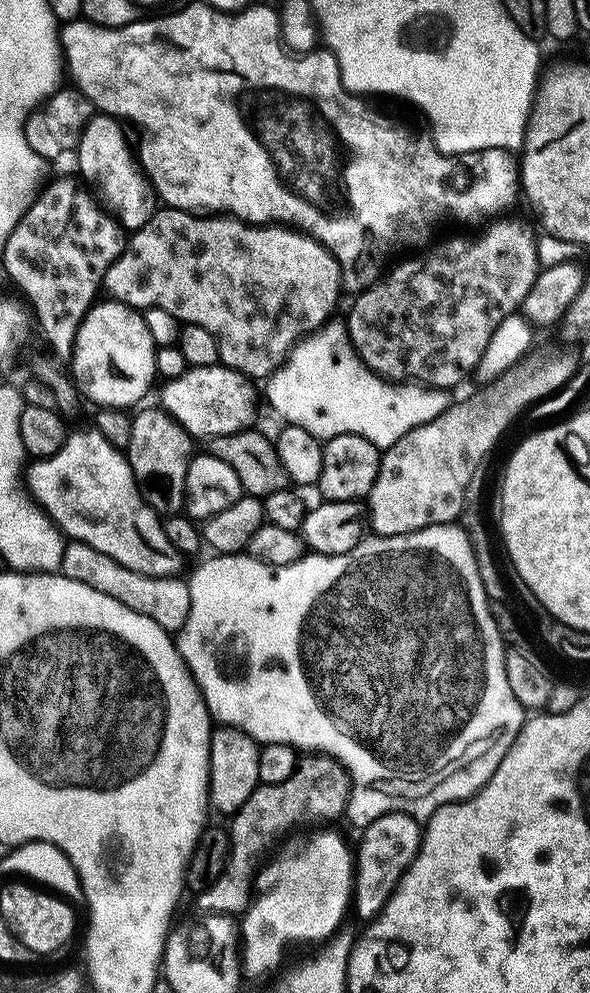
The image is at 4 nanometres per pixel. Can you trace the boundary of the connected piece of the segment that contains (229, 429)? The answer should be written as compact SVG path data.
M212 364L209 368L189 368L178 378L163 381L164 389L160 392L158 404L193 438L225 436L226 434L245 431L251 425L248 423L252 420L252 404L248 401L248 395L251 394L252 390L248 384L250 384L249 377L243 376L241 372L235 372L233 368L226 368L220 364Z

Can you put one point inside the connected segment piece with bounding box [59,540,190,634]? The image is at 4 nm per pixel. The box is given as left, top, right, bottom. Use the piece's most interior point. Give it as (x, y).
(164, 599)

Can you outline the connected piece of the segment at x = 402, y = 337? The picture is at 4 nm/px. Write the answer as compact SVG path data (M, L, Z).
M503 216L496 218L501 218L501 220L486 225L477 236L448 236L445 240L438 241L437 244L430 245L429 243L423 249L425 252L421 256L412 256L409 260L394 265L392 269L389 267L371 286L365 288L353 299L356 301L353 302L352 309L348 312L348 320L346 319L348 337L352 340L360 361L371 372L375 372L377 376L389 382L411 382L419 386L427 386L432 390L452 390L455 384L462 383L467 376L471 377L475 373L478 362L486 354L486 346L490 346L490 340L494 338L494 332L498 330L498 326L502 326L506 317L513 315L523 305L531 288L535 286L536 276L541 273L540 259L536 249L537 233L532 232L531 226L526 221L519 220L518 217Z

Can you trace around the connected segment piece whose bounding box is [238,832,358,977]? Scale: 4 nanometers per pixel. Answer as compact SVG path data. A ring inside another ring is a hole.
M316 832L301 848L282 857L276 868L276 881L248 904L242 913L244 921L238 924L238 936L242 941L243 975L264 976L274 971L284 956L287 944L296 944L299 940L331 941L341 931L340 923L347 918L348 908L350 912L353 907L357 869L353 849L351 852L347 842L336 832Z

